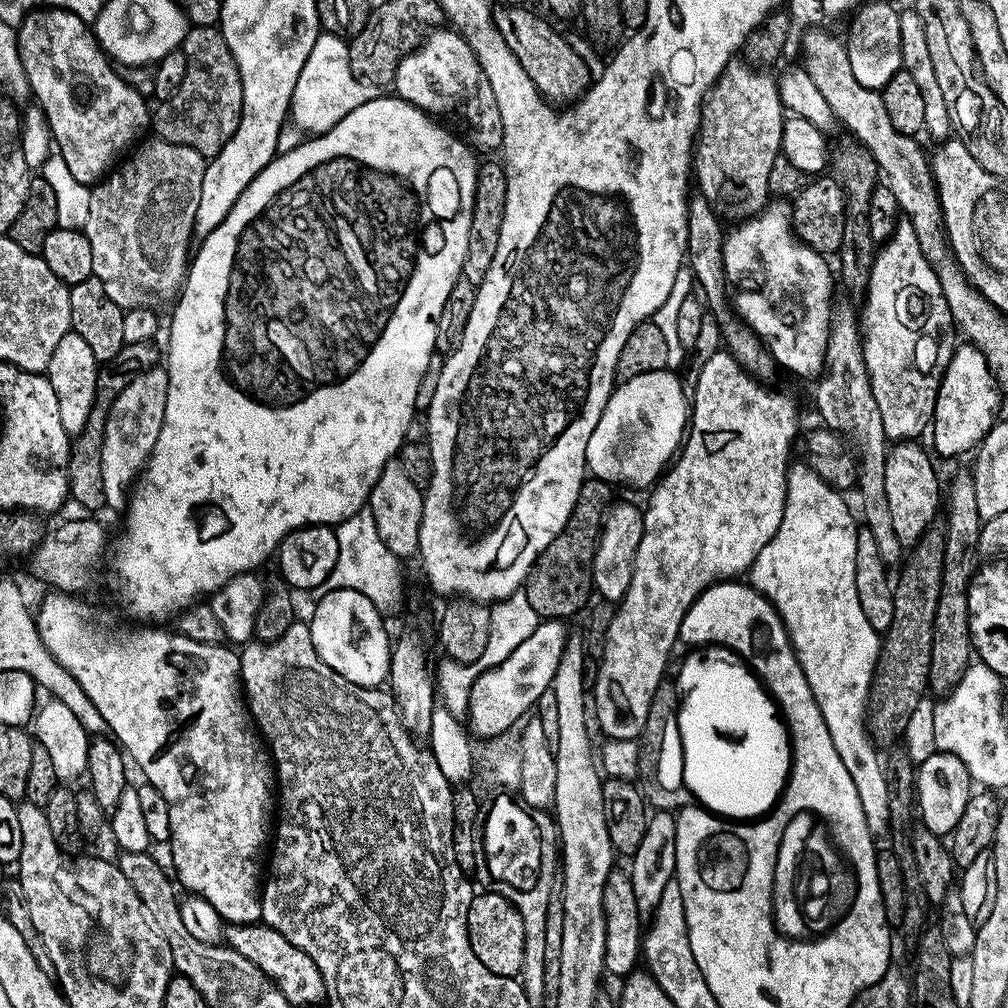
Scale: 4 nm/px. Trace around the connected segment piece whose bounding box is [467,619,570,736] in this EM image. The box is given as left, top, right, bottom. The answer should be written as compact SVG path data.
M541 619L540 625L534 630L534 634L530 634L530 638L526 638L526 642L522 642L518 646L518 650L514 650L514 654L510 654L510 658L503 660L501 664L496 664L492 668L484 668L471 681L472 693L468 696L468 720L472 723L471 731L477 732L480 736L500 736L507 728L512 728L516 723L519 725L525 719L526 714L531 713L536 707L536 703L542 698L542 694L549 691L552 687L552 679L558 670L558 662L562 659L564 647L567 644L570 632L564 629L566 626L564 620L546 620Z

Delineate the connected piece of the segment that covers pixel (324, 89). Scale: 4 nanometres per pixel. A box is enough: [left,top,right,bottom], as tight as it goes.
[290,31,378,133]

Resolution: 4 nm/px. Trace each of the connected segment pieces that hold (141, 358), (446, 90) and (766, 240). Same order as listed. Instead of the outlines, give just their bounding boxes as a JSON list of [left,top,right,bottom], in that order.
[[68,341,162,514],[394,26,504,153],[722,198,834,378]]

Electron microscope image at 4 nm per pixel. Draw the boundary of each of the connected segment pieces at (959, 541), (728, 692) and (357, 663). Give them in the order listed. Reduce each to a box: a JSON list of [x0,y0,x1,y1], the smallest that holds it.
[[928,471,982,698],[675,658,792,822],[310,589,393,688]]

